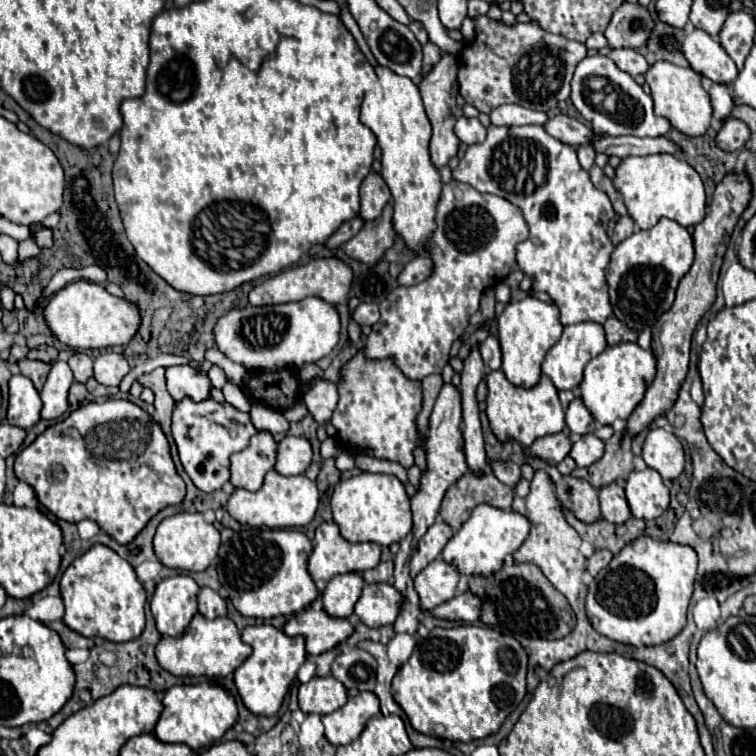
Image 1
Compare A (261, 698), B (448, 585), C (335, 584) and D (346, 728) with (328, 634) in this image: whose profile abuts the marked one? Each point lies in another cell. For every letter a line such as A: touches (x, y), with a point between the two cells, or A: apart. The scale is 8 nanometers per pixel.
A: touches (296, 635)
B: apart
C: touches (334, 615)
D: apart

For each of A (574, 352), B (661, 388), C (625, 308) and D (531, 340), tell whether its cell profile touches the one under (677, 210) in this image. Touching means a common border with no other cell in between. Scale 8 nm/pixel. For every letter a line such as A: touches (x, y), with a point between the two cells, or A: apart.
A: apart
B: touches (704, 217)
C: touches (659, 220)
D: apart

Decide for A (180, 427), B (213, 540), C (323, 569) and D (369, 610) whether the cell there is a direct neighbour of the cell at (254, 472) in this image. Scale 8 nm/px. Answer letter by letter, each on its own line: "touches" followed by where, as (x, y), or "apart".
A: touches (238, 451)
B: apart
C: apart
D: apart

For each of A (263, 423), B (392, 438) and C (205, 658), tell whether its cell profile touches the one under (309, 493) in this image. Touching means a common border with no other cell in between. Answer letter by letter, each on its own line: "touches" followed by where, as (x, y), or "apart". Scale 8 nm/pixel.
A: apart
B: apart
C: apart

